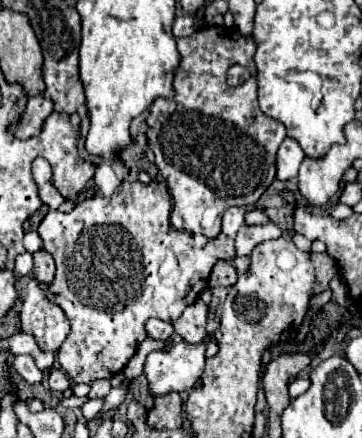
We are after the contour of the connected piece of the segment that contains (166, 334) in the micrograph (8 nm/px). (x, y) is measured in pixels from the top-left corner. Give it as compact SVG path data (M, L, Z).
M149 319L147 321L147 335L153 339L169 339L175 335L171 323L161 321L161 319Z

